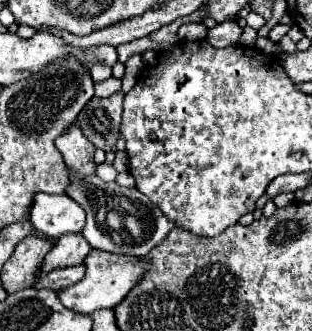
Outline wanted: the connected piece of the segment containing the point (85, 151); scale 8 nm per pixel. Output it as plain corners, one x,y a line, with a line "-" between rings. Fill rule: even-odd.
73,123
65,133
61,133
55,139
55,147
63,155
67,167
71,167
71,171
79,173
81,177
87,177
89,173
95,173
95,163
93,163
95,147
83,135
79,125

